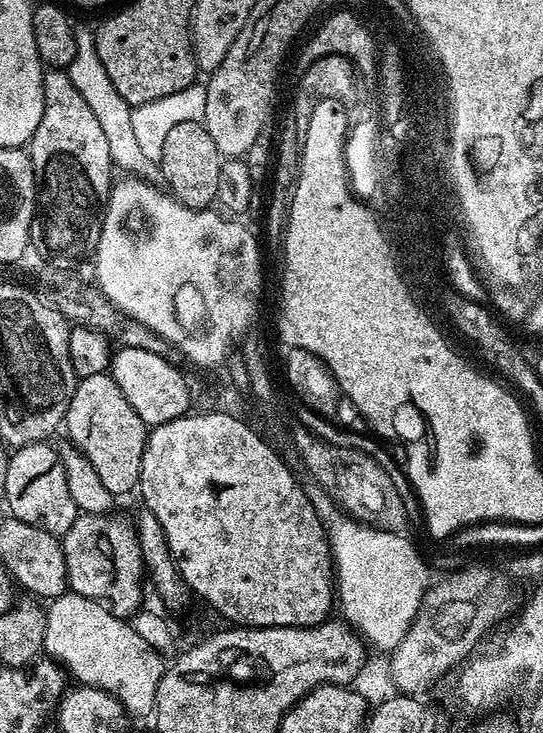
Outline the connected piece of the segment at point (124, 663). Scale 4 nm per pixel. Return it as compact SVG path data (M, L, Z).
M71 590L51 601L46 608L46 632L43 651L61 668L65 669L73 681L91 688L106 690L133 717L153 715L156 707L156 695L158 694L158 682L164 676L165 661L160 661L161 653L152 648L139 634L134 634L131 623L123 616L110 614L106 606L102 606L97 600L86 598L82 594Z

